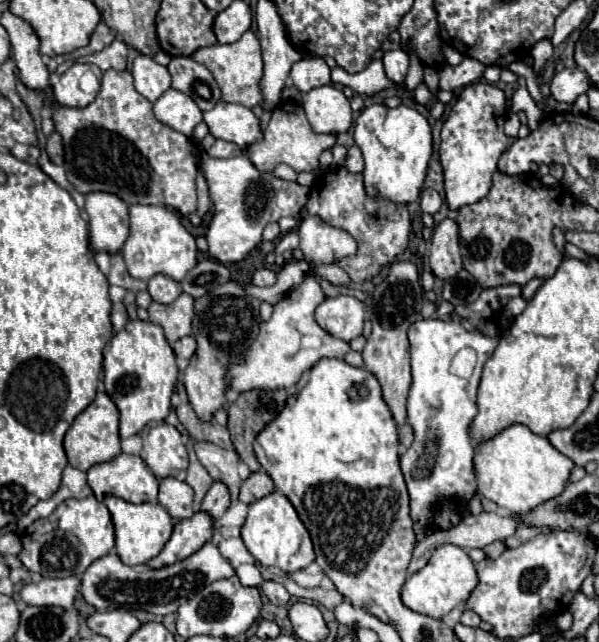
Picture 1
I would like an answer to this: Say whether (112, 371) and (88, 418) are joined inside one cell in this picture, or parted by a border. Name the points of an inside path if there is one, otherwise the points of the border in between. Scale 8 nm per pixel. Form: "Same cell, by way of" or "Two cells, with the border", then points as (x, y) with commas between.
Two cells, with the border (103, 390), (107, 392), (107, 395), (109, 395), (111, 401), (115, 403), (117, 409), (119, 410), (119, 435), (121, 440)

